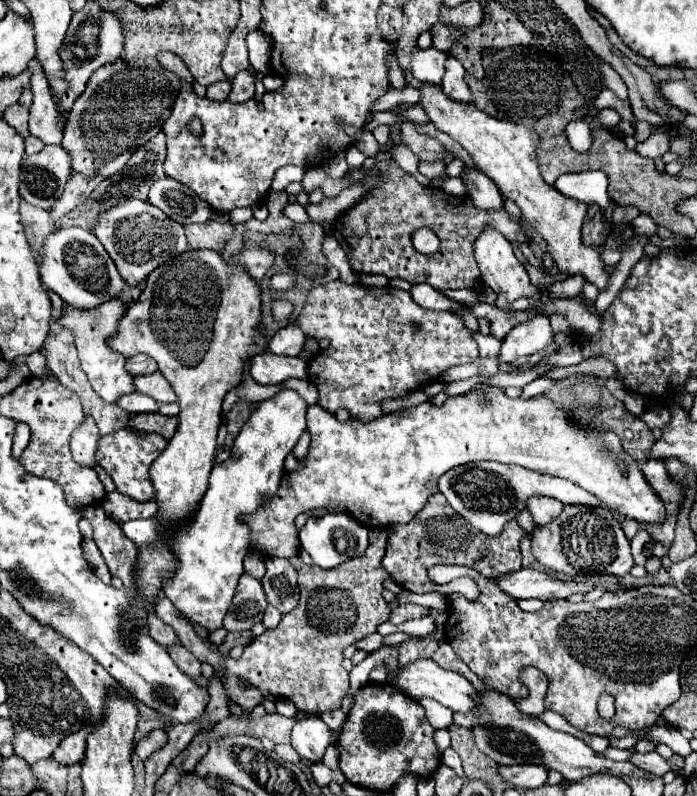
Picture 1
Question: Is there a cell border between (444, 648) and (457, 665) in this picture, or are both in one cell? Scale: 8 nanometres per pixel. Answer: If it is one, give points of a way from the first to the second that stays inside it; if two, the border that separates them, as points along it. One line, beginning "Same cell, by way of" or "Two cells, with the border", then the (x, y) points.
Same cell, by way of (449, 658), (452, 664)

